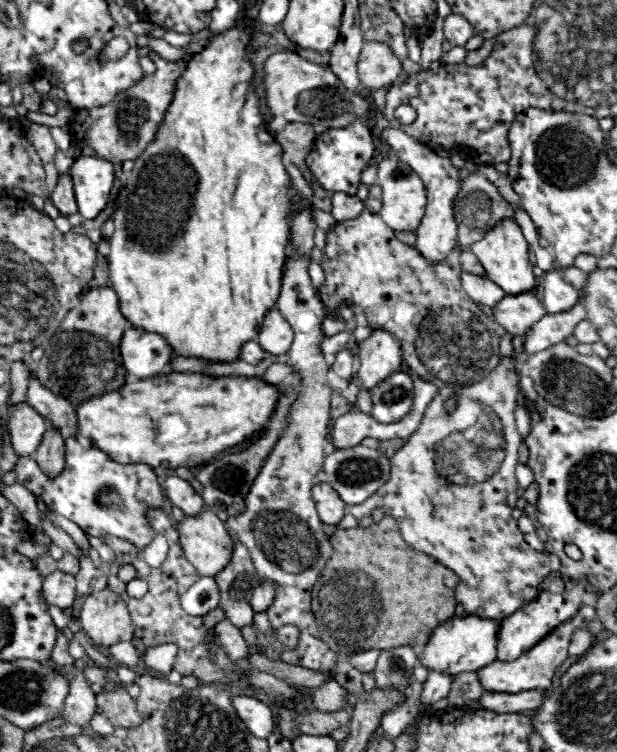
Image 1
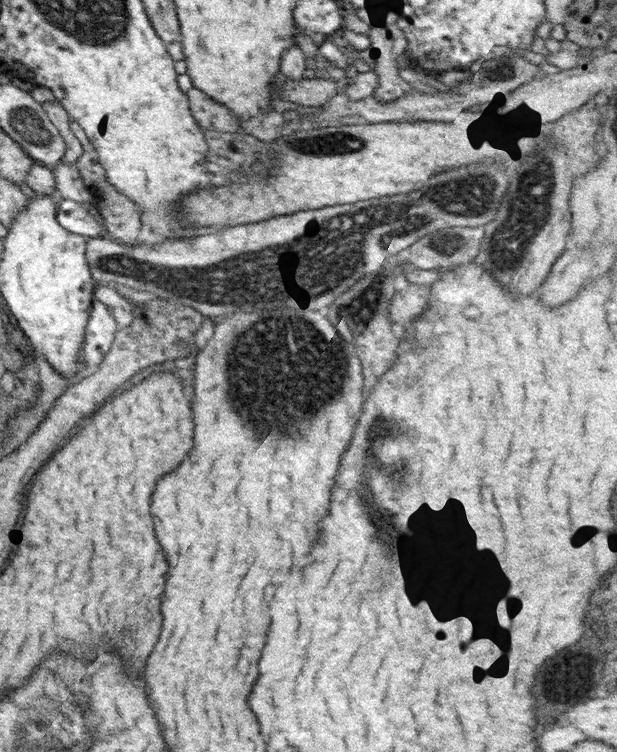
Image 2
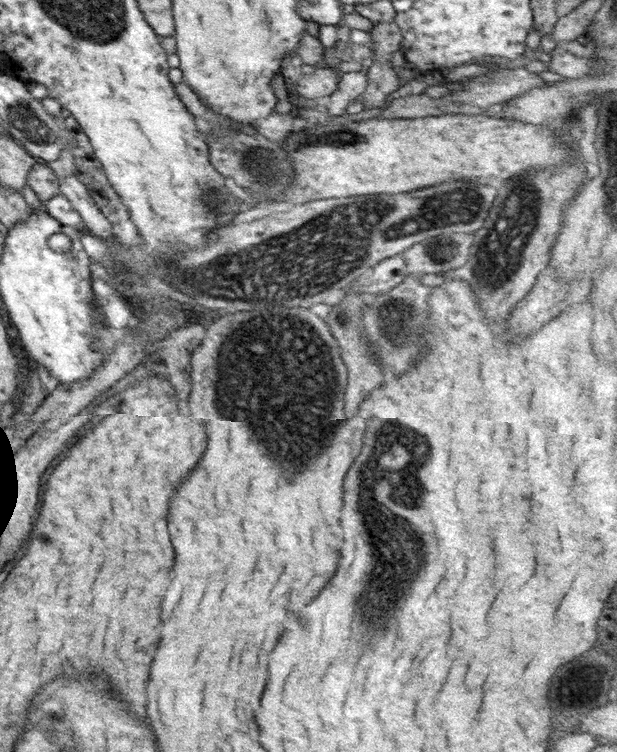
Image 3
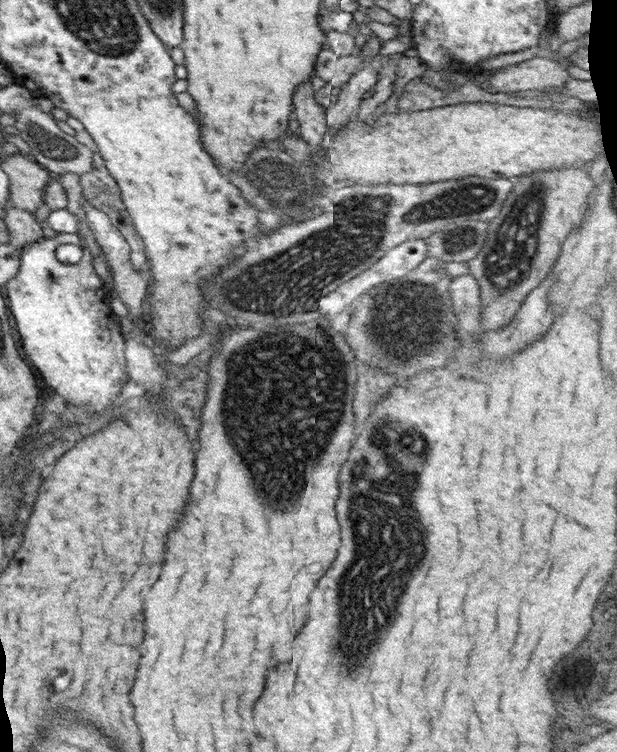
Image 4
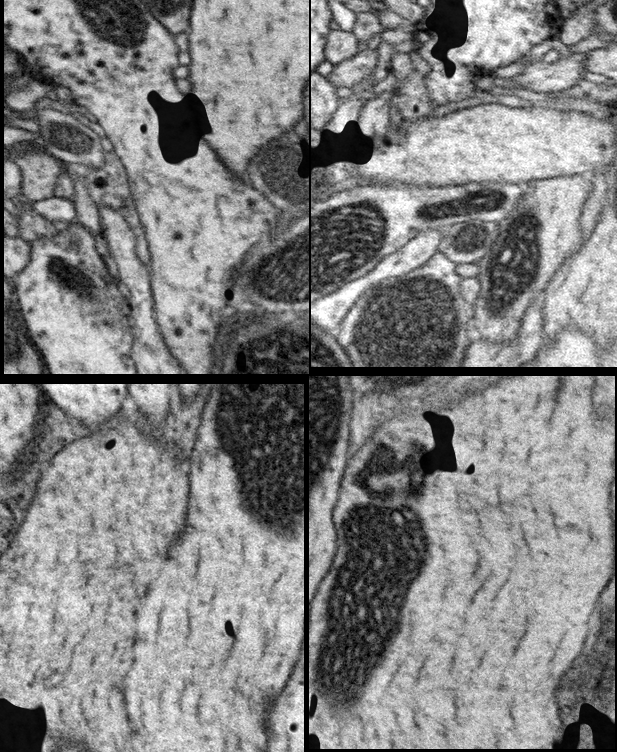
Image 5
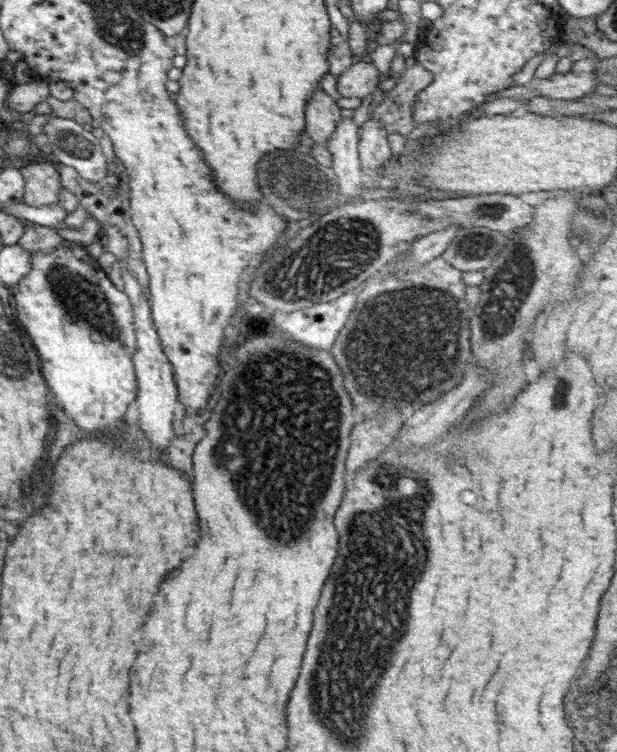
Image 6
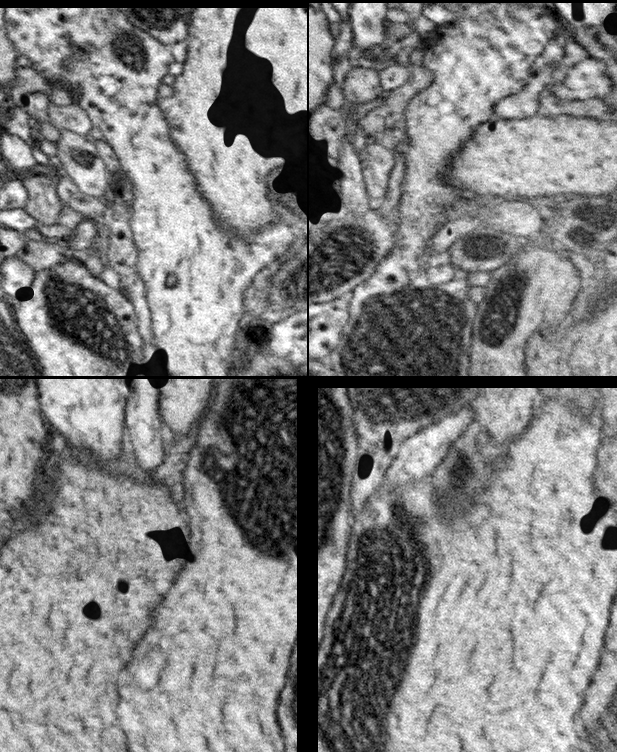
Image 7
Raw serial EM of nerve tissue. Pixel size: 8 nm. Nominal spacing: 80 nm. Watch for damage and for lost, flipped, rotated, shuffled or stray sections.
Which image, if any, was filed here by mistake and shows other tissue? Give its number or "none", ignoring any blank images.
1

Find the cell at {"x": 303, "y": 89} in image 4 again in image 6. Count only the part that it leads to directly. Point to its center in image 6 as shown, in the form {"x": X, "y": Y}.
{"x": 323, "y": 116}

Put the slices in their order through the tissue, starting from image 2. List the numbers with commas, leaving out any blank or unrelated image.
2, 3, 4, 5, 6, 7

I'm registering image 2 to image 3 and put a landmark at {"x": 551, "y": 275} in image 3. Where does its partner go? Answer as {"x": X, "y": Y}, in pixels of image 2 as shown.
{"x": 564, "y": 269}

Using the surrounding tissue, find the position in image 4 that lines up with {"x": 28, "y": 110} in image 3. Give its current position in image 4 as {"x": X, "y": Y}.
{"x": 36, "y": 121}

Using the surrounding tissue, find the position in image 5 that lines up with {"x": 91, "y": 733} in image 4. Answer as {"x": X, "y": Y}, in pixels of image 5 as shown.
{"x": 87, "y": 729}

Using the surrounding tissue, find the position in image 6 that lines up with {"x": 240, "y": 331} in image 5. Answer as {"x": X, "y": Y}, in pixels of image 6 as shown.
{"x": 236, "y": 334}

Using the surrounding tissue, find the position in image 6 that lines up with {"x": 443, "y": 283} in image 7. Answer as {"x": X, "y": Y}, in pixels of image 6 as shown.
{"x": 444, "y": 281}

